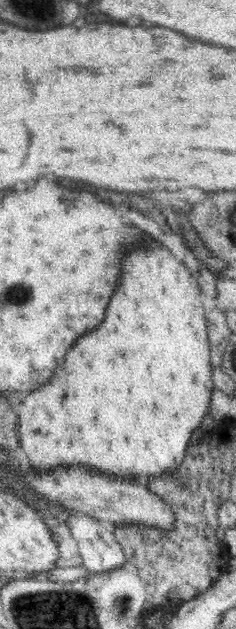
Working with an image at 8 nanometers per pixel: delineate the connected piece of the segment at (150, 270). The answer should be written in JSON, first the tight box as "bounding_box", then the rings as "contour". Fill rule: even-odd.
{"bounding_box":[16,239,214,482],"contour":[[[152,239],[142,247],[126,251],[122,257],[122,277],[100,327],[80,337],[50,383],[32,391],[20,403],[16,433],[33,471],[84,465],[110,476],[145,482],[182,465],[191,434],[201,427],[202,417],[209,411],[214,389],[200,291],[190,269],[160,241]]]}

